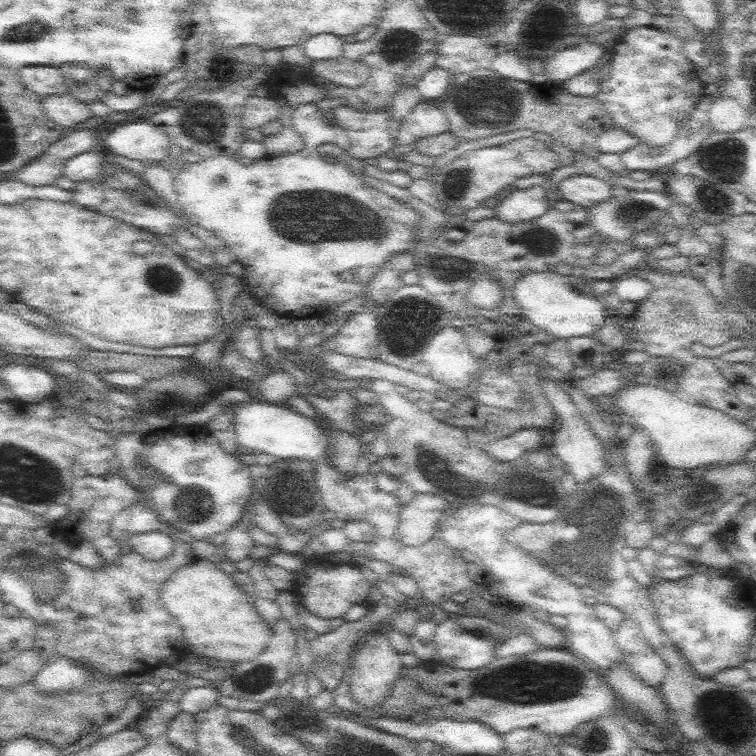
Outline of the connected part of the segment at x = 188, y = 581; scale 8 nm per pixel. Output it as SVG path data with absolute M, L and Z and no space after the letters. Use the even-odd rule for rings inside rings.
M195 558L192 563L178 567L160 587L160 598L181 624L187 648L200 657L216 659L225 665L249 662L268 647L268 641L274 635L274 628L264 622L255 606L255 594L237 583L234 576L224 573L219 563L210 560Z

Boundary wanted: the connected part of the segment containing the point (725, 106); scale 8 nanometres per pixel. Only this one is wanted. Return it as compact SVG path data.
M717 96L711 103L709 119L712 123L712 132L736 132L746 128L750 112L744 110L734 98L722 98Z

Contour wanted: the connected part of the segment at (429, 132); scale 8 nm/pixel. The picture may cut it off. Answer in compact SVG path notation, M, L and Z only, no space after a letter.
M426 100L418 101L403 118L396 144L412 146L420 139L438 136L449 129L450 122L439 103L430 104Z

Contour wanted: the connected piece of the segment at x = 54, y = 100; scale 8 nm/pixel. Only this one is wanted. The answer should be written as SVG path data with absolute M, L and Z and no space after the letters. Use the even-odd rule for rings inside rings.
M70 91L63 95L50 95L42 97L44 112L54 122L64 126L78 126L94 116L90 106L78 100Z

